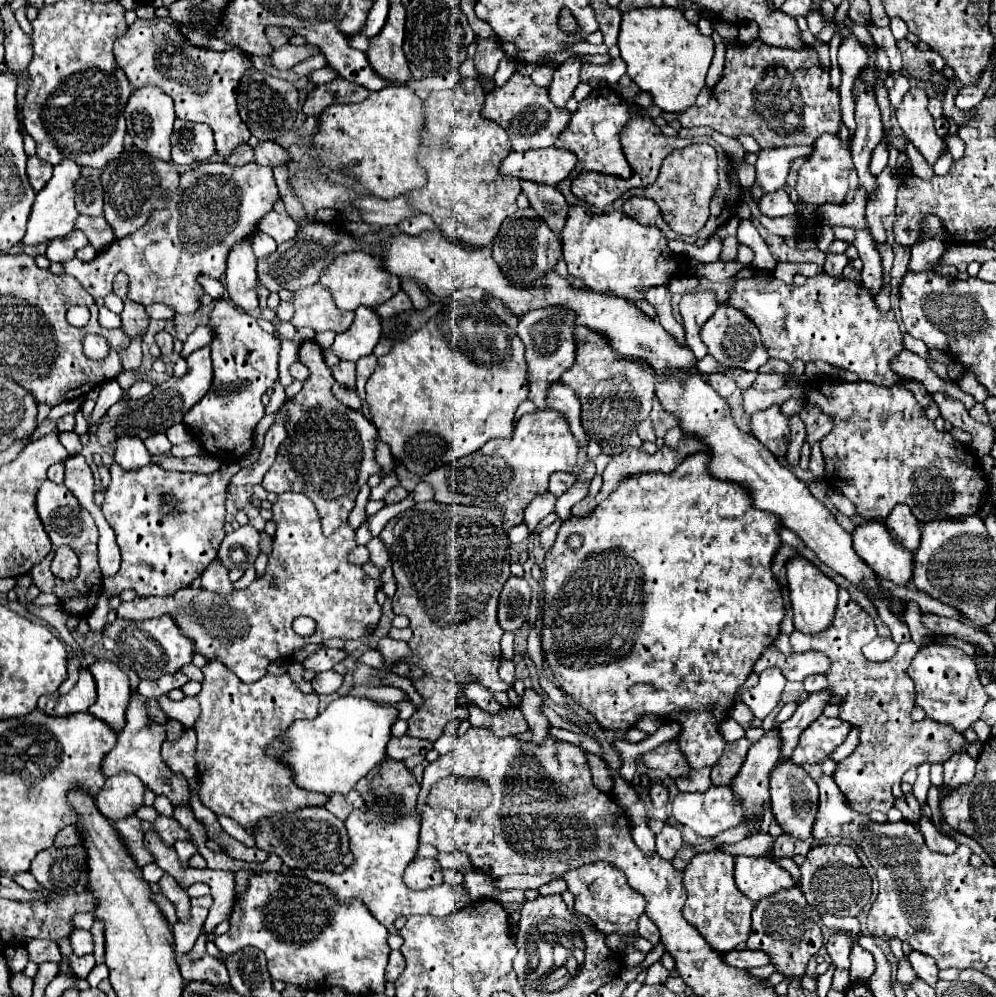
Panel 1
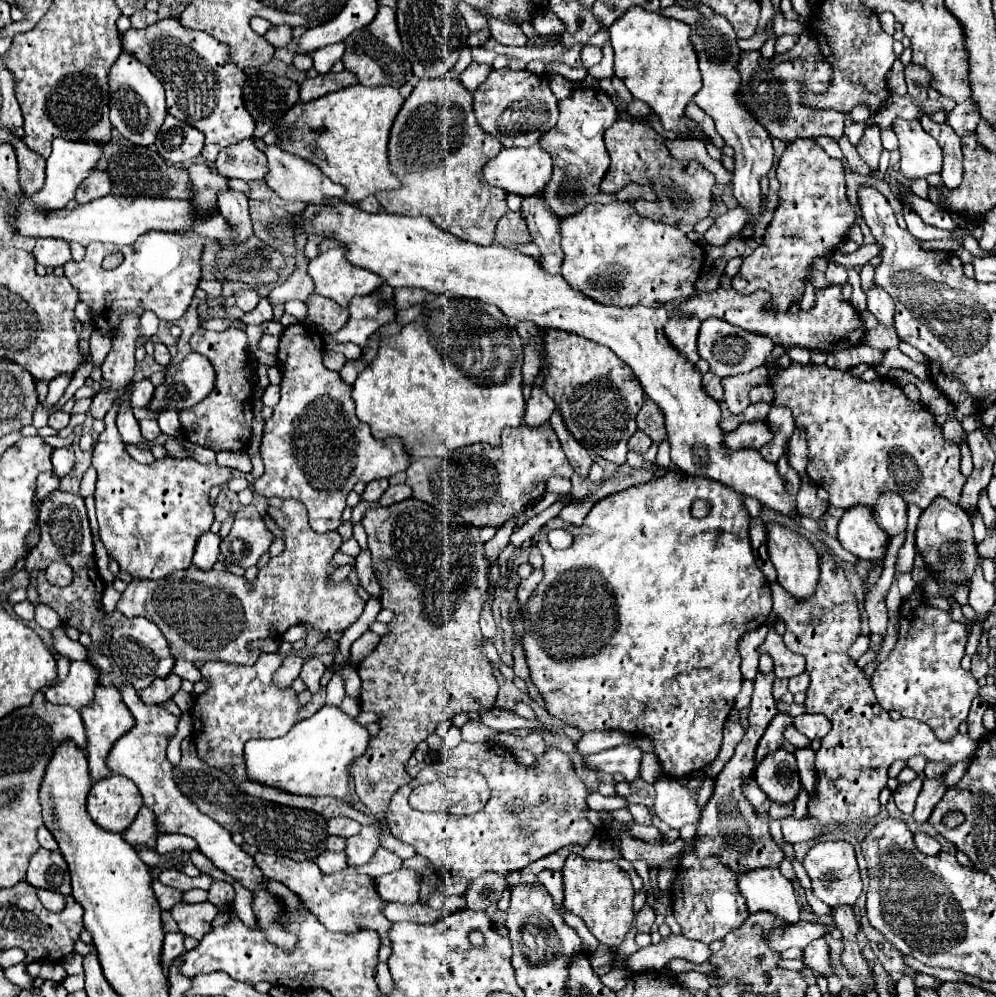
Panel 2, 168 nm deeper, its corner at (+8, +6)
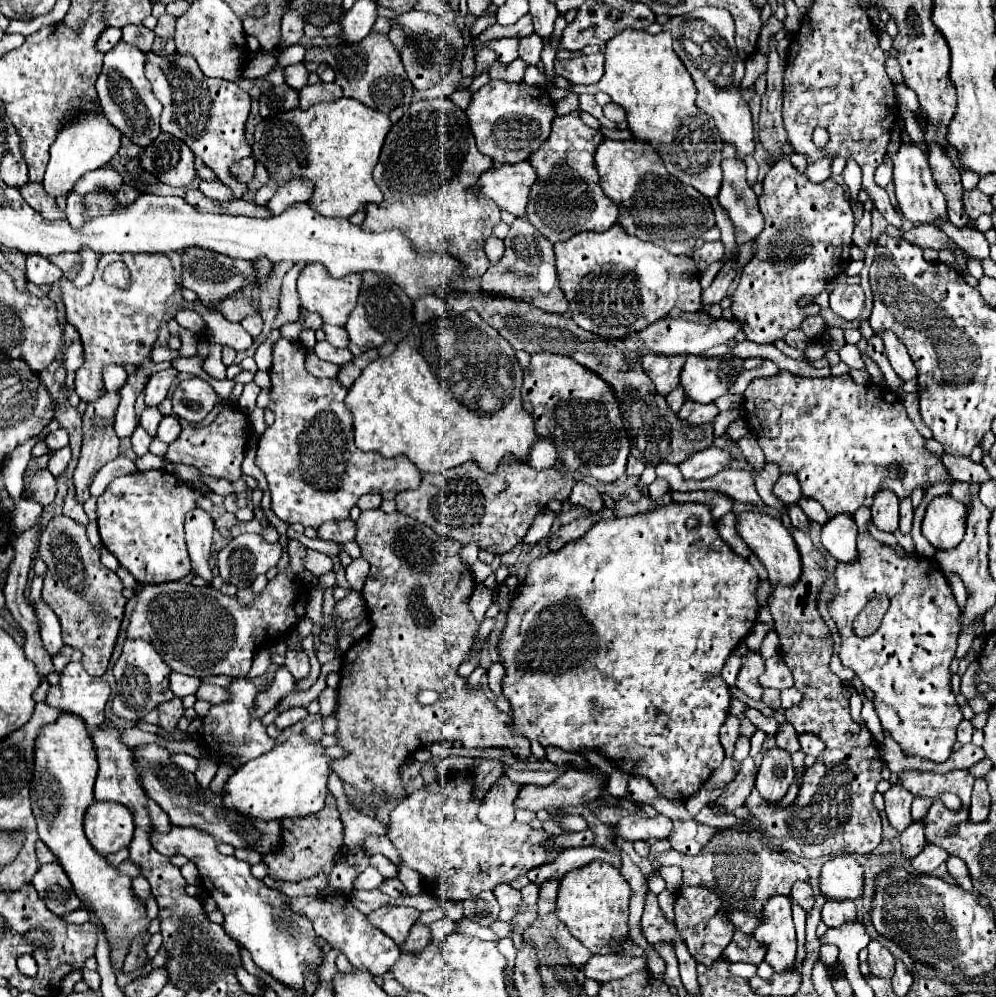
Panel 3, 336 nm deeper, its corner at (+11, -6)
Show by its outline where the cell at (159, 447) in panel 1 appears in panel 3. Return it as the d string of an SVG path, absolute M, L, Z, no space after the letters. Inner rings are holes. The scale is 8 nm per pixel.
M136 428L134 430L134 434L130 436L130 440L132 440L132 450L134 450L134 454L136 456L142 456L142 454L146 454L148 452L148 446L150 446L150 442L152 442L152 436L144 430L144 428Z

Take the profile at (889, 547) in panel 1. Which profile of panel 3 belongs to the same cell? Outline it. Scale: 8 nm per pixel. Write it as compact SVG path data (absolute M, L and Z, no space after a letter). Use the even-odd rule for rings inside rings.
M850 514L834 516L822 526L822 546L838 562L854 562L858 558L856 536L858 526Z

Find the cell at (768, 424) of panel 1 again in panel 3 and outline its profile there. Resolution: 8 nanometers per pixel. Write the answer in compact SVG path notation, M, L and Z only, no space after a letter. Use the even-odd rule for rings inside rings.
M710 446L706 450L694 452L690 454L684 462L680 462L680 472L684 476L684 480L706 480L716 476L720 470L724 470L724 466L730 462L730 454Z

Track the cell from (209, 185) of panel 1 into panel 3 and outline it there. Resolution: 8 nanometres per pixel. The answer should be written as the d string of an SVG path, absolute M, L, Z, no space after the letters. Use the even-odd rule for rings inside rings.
M104 254L98 262L94 280L84 288L74 288L70 280L62 278L62 296L66 306L66 320L72 324L84 344L84 364L76 372L76 392L82 400L92 402L100 398L102 368L106 364L134 364L138 366L150 356L158 336L158 326L166 314L166 302L176 290L172 264L168 256L158 254ZM122 260L130 270L130 288L108 288L102 272L108 264Z

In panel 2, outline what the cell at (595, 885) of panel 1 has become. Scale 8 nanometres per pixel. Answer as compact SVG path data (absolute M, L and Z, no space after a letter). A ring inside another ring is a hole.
M571 854L563 866L563 890L565 908L581 916L591 930L591 934L609 948L619 948L631 930L633 922L633 884L631 878L621 872L617 862L587 860L583 856Z

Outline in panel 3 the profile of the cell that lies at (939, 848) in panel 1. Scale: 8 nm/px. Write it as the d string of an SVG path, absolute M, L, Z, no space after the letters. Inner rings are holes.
M926 844L924 850L912 858L912 868L916 870L916 874L932 874L942 862L946 862L948 858L948 852L940 846L932 846L932 844Z

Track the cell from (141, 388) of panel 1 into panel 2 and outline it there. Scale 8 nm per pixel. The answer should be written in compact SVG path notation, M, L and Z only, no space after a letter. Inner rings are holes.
M147 378L137 380L137 382L135 382L135 388L133 388L133 392L131 392L131 404L133 404L135 408L145 408L145 406L149 404L151 396L153 396L153 390L155 390L155 386L153 386Z

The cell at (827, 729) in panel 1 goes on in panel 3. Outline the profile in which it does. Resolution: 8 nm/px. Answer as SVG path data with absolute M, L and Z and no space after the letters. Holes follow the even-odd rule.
M800 734L800 746L802 746L802 752L810 756L818 756L824 750L824 742L814 734Z

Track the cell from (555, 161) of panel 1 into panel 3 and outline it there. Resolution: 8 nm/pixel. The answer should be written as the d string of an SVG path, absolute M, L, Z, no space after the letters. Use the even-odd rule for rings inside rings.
M528 162L492 166L480 176L476 190L480 196L494 200L500 210L512 212L514 216L524 216L528 192L534 180L536 172Z

